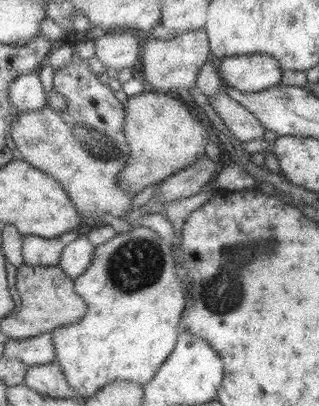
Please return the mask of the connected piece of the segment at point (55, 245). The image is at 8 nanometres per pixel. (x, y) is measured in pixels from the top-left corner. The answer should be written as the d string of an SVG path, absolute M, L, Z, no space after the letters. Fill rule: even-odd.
M80 231L63 233L60 237L48 239L40 236L22 236L22 257L24 264L30 266L59 266L63 251L80 234Z

